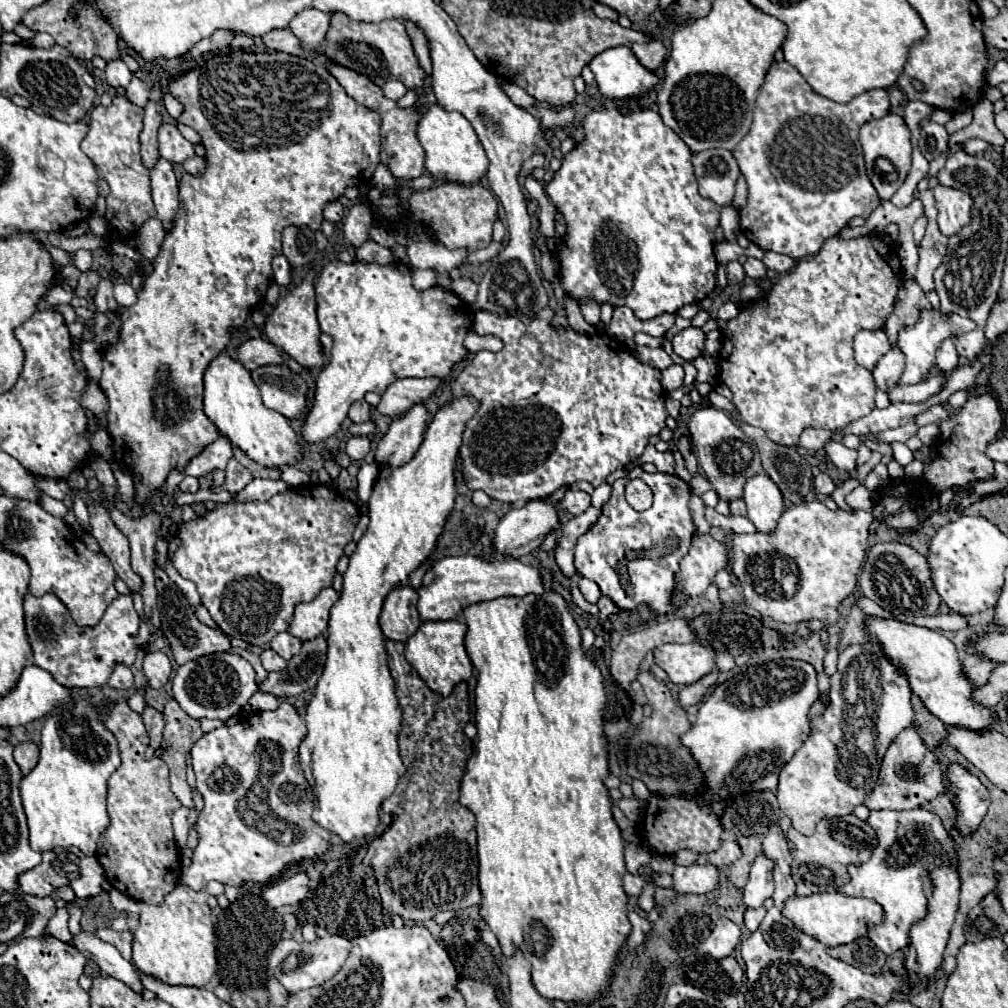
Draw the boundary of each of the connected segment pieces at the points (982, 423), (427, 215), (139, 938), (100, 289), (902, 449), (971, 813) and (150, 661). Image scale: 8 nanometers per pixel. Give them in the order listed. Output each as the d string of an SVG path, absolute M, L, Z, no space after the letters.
M971 392L967 396L967 402L959 410L953 410L953 406L949 402L941 404L941 406L933 406L927 412L923 412L921 416L917 416L917 424L919 426L923 426L923 424L937 424L939 426L939 438L935 442L935 454L929 456L929 460L925 462L923 476L919 478L921 484L933 486L935 492L945 492L945 490L951 490L955 486L967 486L967 484L973 484L973 482L979 482L979 480L993 478L993 460L985 456L985 448L1001 432L1003 416L1001 416L997 400L991 394L973 394Z
M455 182L439 184L425 192L413 192L409 198L409 218L417 218L443 242L445 248L485 248L491 242L491 230L497 220L497 200L483 186L463 186Z
M179 884L165 896L163 904L157 906L131 900L115 888L108 895L116 910L136 911L139 914L141 924L133 934L133 964L139 972L147 972L147 976L155 976L157 980L175 986L203 988L211 980L217 970L217 958L207 892L195 892L185 884Z
M107 276L97 284L97 294L93 298L95 304L95 312L115 312L119 308L119 304L113 298L113 278Z
M893 442L893 444L891 444L891 448L893 448L893 458L895 458L901 466L907 466L907 464L913 460L913 452L911 452L905 444Z
M955 762L947 768L947 780L955 788L955 830L963 836L971 836L987 812L989 790L975 774Z
M147 652L143 660L143 672L153 690L161 690L171 676L171 662L163 652Z

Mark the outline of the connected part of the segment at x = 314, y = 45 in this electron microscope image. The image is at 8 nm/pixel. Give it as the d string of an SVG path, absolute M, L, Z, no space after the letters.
M309 8L309 10L303 10L301 14L297 14L289 22L289 30L299 38L299 42L303 44L303 50L315 52L315 50L319 50L319 46L325 38L325 32L329 28L329 18L331 18L331 14Z

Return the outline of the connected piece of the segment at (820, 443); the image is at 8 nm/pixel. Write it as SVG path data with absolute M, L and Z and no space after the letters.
M807 428L801 434L801 446L807 450L821 450L827 442L831 442L833 432L831 430L815 430L815 428Z

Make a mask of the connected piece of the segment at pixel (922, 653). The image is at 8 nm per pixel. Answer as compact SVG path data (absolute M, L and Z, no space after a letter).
M867 616L865 618L865 630L869 632L871 640L877 642L883 650L883 654L903 670L907 676L907 682L911 686L911 692L921 698L921 702L927 706L931 714L935 714L943 724L953 726L965 726L971 730L983 730L991 728L995 718L989 708L979 706L971 700L971 682L961 672L961 662L957 648L951 640L947 640L943 634L921 628L915 624L899 622L895 618L877 618Z

